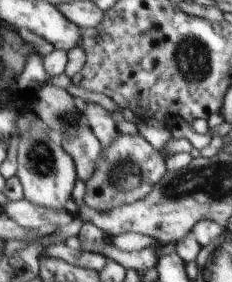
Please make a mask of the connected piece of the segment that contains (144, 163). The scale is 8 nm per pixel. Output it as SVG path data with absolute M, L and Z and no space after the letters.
M122 134L109 148L104 148L101 166L86 183L86 204L101 212L109 212L126 204L145 200L168 175L168 161L143 136Z

